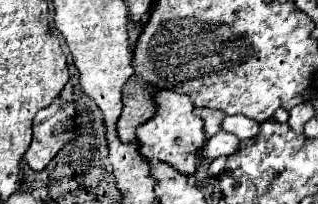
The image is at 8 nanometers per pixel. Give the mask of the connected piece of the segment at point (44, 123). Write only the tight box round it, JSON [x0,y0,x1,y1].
[25,98,77,172]

